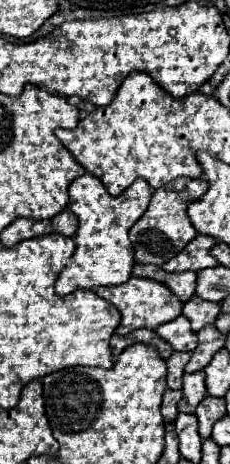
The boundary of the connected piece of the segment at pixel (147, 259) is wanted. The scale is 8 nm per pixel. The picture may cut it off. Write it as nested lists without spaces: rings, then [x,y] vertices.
[[[179,177],[165,187],[159,187],[149,203],[149,209],[145,215],[131,227],[129,237],[135,247],[135,263],[153,263],[153,265],[163,265],[169,259],[173,259],[195,235],[195,227],[189,221],[187,215],[187,205],[195,199],[199,199],[205,191],[209,189],[209,183],[205,177]]]

